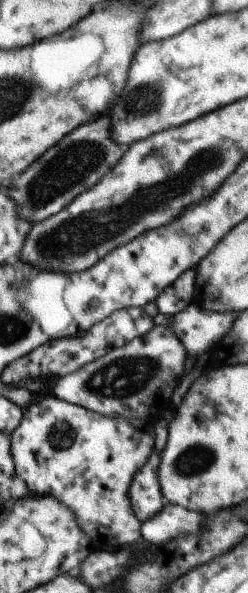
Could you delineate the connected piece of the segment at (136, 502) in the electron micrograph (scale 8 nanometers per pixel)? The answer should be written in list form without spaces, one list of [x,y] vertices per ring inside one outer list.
[[[155,445],[150,460],[137,473],[137,476],[134,476],[133,484],[130,486],[133,510],[142,520],[142,523],[160,514],[167,503],[162,494],[160,479],[158,478],[160,464],[161,453]]]

